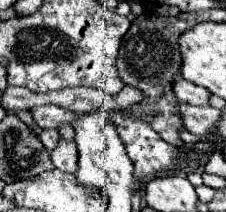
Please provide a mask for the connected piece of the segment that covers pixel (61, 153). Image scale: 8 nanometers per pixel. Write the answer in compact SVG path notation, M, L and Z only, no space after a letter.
M60 139L58 145L50 151L50 159L56 169L66 171L66 173L76 173L76 167L78 167L76 143L68 139Z

